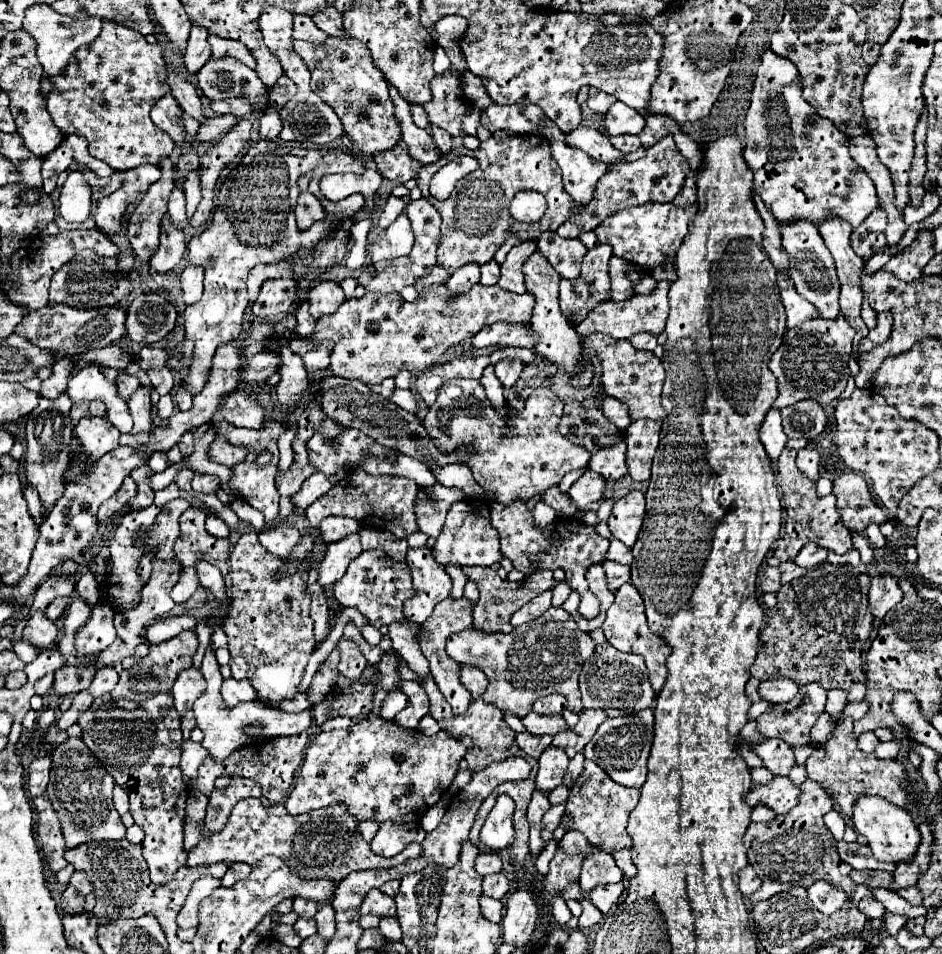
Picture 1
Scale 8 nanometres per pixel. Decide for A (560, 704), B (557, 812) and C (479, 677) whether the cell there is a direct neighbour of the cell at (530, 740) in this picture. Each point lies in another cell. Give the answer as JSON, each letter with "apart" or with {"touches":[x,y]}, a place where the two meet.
{"A":"apart","B":"apart","C":"apart"}

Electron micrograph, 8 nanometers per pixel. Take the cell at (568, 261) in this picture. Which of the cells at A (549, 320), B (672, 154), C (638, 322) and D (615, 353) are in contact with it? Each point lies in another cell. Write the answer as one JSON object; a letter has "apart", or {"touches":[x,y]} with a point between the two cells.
{"A":{"touches":[550,263]},"B":{"touches":[564,237]},"C":"apart","D":"apart"}

